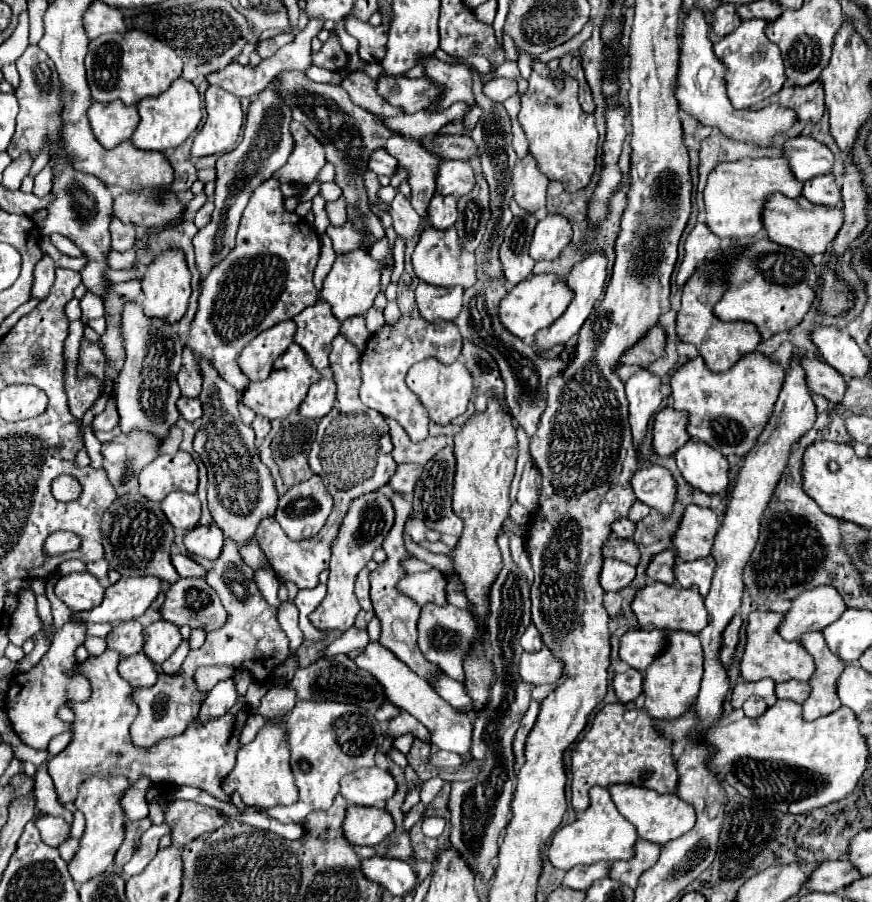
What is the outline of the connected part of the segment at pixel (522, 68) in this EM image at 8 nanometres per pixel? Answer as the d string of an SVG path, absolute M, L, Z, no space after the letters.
M522 52L517 62L521 76L528 80L532 73L532 59L533 56L527 52Z

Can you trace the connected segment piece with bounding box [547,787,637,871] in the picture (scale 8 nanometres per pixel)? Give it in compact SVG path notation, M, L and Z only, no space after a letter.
M593 787L589 791L591 805L587 811L573 823L563 825L551 839L549 845L549 861L555 869L569 871L575 865L591 865L595 861L627 861L633 857L633 845L637 841L635 827L615 809L611 803L611 795L603 787Z

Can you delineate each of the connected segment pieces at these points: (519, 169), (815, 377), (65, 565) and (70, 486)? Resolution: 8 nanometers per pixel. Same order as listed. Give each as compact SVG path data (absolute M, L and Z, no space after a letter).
M531 153L517 159L511 179L515 187L515 201L521 209L537 211L545 207L545 189L549 179L539 171L539 165Z
M799 357L799 363L805 371L805 381L813 393L823 395L833 405L841 403L843 393L845 393L843 375L839 375L831 365L827 365L825 361L819 361L819 359Z
M71 559L63 562L58 571L61 576L68 575L72 572L84 572L86 571L86 564L79 559Z
M59 475L53 479L53 497L57 501L75 501L81 495L81 483L73 475Z

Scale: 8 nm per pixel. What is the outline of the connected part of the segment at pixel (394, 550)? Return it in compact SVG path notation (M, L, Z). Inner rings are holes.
M393 492L390 500L395 510L395 522L393 529L385 535L385 541L383 541L383 549L387 553L387 559L373 571L369 573L369 579L371 579L371 601L373 601L373 609L375 609L375 615L377 619L381 621L381 639L379 643L383 647L387 647L397 659L401 659L405 665L409 665L419 677L423 679L431 679L439 669L433 667L433 663L429 663L419 647L417 647L417 619L419 619L419 605L413 601L413 599L407 599L407 595L403 595L399 589L397 589L397 583L399 579L403 579L405 569L403 569L403 561L409 559L411 555L407 553L405 549L405 541L403 541L404 525L411 511L413 511L412 504L407 501L400 493Z

